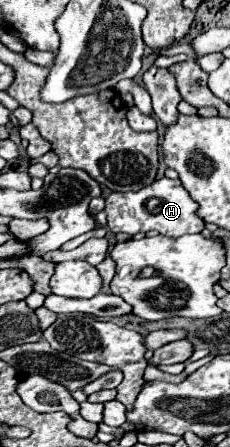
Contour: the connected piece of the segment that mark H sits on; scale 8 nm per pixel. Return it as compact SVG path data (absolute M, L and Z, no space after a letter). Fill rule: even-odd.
M160 178L154 184L138 190L138 192L112 192L106 198L106 214L108 214L108 228L116 232L124 232L134 236L138 232L156 230L164 236L178 238L184 234L196 234L204 230L204 220L196 214L198 202L186 194L186 188L180 180Z

